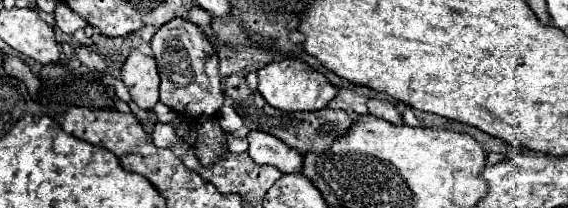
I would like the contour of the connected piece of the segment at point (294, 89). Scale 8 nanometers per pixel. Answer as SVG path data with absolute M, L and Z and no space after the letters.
M286 57L282 61L272 61L266 67L258 69L256 73L258 73L258 81L260 81L260 85L258 85L260 95L272 107L286 111L286 113L324 109L338 93L338 89L320 71L314 71L308 63L304 63L300 59L292 59L292 57Z

